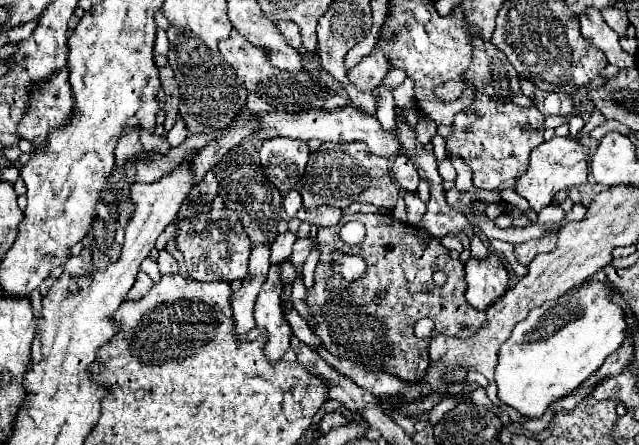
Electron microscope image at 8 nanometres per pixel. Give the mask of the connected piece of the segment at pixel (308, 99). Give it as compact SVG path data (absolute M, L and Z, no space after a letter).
M232 32L228 40L222 40L222 44L218 44L222 56L232 64L232 68L238 72L238 76L244 80L246 90L258 94L266 104L270 104L276 110L286 110L286 112L302 112L302 110L310 110L310 108L324 108L324 110L336 110L336 108L344 108L348 106L348 98L342 90L330 90L330 88L322 88L322 84L308 74L308 70L304 68L302 72L294 74L288 70L280 70L276 68L270 60L268 60L268 48L264 46L254 46L250 44L244 36L240 36L238 32Z

